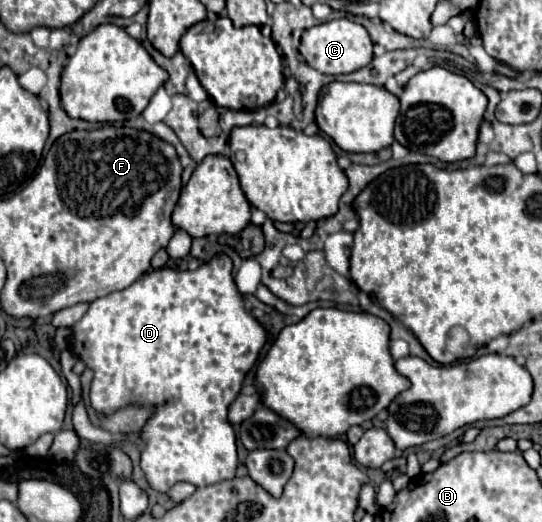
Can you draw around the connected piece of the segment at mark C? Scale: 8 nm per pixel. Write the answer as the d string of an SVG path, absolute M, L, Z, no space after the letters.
M333 19L327 23L319 23L311 29L305 29L301 35L299 53L303 55L309 67L325 75L341 75L341 73L353 73L371 63L373 41L363 25L349 21L349 19Z

